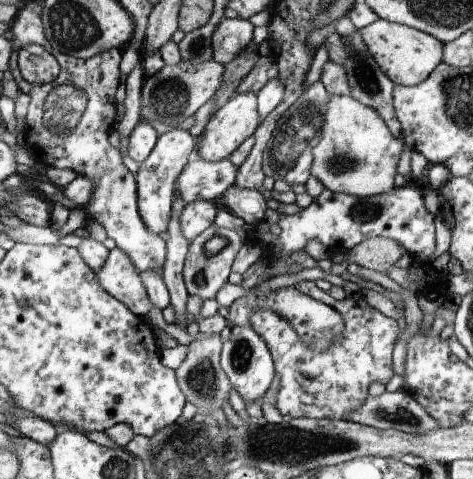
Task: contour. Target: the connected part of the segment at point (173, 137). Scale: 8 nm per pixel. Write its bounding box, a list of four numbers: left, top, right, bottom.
[136,128,198,235]

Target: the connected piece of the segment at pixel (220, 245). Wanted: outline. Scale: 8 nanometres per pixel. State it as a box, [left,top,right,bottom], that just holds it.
[183,223,243,300]

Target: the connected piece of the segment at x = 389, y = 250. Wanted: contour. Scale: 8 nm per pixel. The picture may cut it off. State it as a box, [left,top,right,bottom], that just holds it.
[346,237,404,274]

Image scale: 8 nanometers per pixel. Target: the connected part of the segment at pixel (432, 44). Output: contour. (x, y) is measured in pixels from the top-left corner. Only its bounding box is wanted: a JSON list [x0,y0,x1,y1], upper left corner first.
[359,19,443,86]

